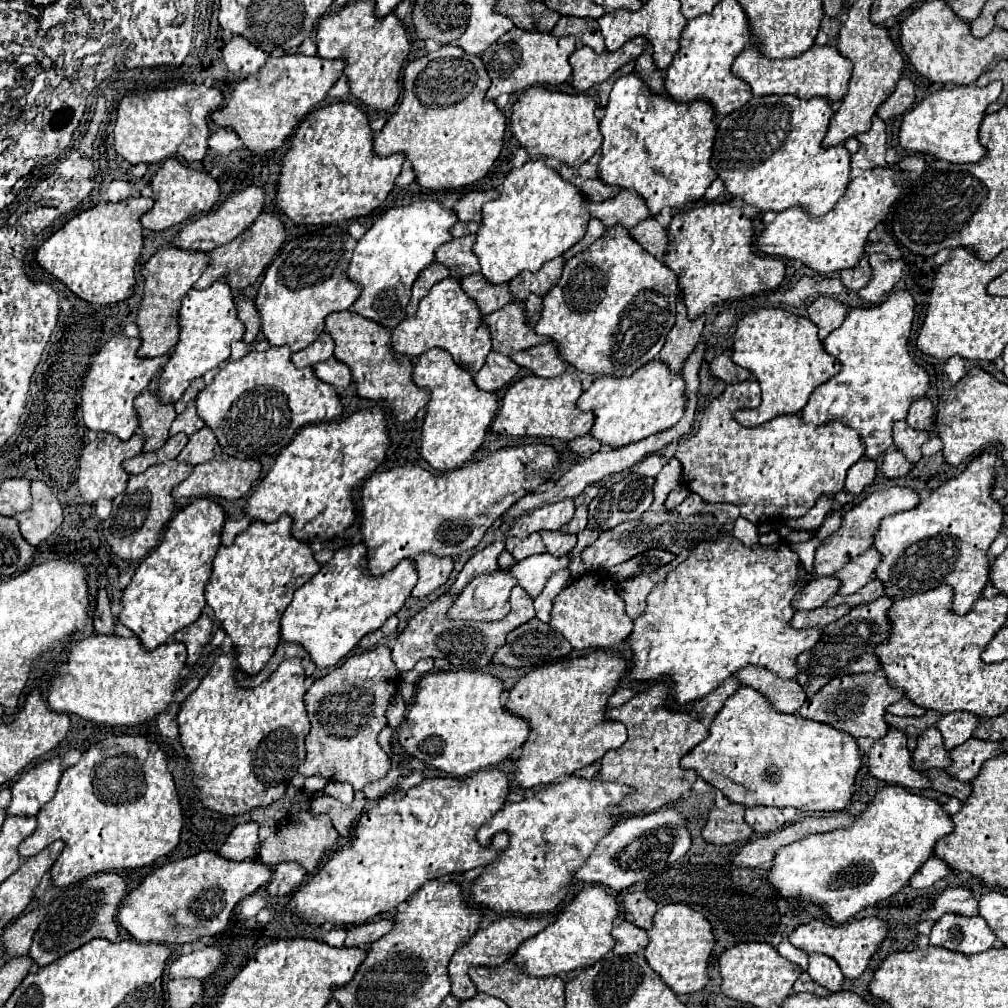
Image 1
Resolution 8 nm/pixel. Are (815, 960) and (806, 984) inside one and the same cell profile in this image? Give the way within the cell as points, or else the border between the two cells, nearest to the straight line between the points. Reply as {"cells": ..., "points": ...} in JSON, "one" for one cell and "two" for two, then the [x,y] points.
{"cells":"two","points":[[807,971],[809,973],[809,976],[815,982],[817,982],[818,985],[823,986],[823,988],[829,990],[830,993]]}

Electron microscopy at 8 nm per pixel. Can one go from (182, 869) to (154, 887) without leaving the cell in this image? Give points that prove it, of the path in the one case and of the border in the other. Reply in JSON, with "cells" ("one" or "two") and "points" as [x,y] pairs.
{"cells":"one","points":[[188,876]]}

